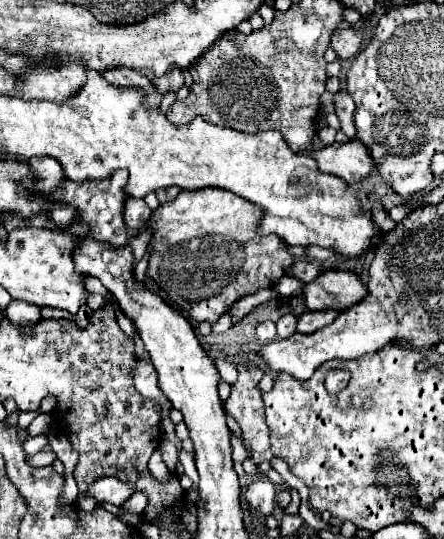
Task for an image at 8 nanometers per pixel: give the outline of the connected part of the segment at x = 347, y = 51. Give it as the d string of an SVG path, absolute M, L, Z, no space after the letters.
M335 30L331 36L331 46L335 48L337 56L347 60L353 58L359 52L359 46L363 42L363 32L361 30Z

